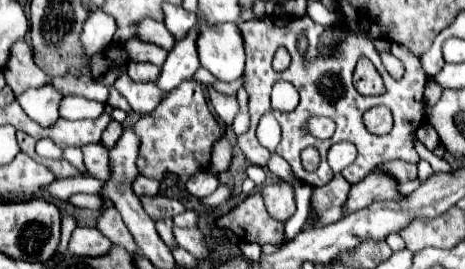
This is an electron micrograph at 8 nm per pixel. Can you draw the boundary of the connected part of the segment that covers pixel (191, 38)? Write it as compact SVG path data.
M199 24L189 30L185 38L181 38L175 48L169 52L169 58L165 60L161 68L161 76L157 80L157 86L161 86L163 92L171 92L175 86L179 86L183 80L191 80L197 64L197 36L199 36Z

